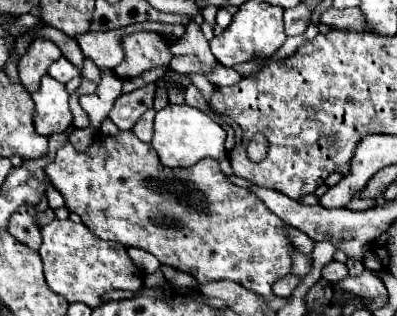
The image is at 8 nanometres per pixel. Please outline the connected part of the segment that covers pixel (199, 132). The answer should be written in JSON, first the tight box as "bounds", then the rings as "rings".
{"bounds":[152,104,234,175],"rings":[[[168,104],[160,112],[156,112],[152,146],[158,152],[162,164],[170,168],[186,168],[186,166],[194,166],[202,158],[214,158],[220,162],[225,175],[234,175],[229,160],[224,158],[224,152],[226,152],[224,140],[226,140],[226,132],[222,130],[222,126],[218,126],[210,116],[206,114],[202,116],[202,112],[192,106]]]}

